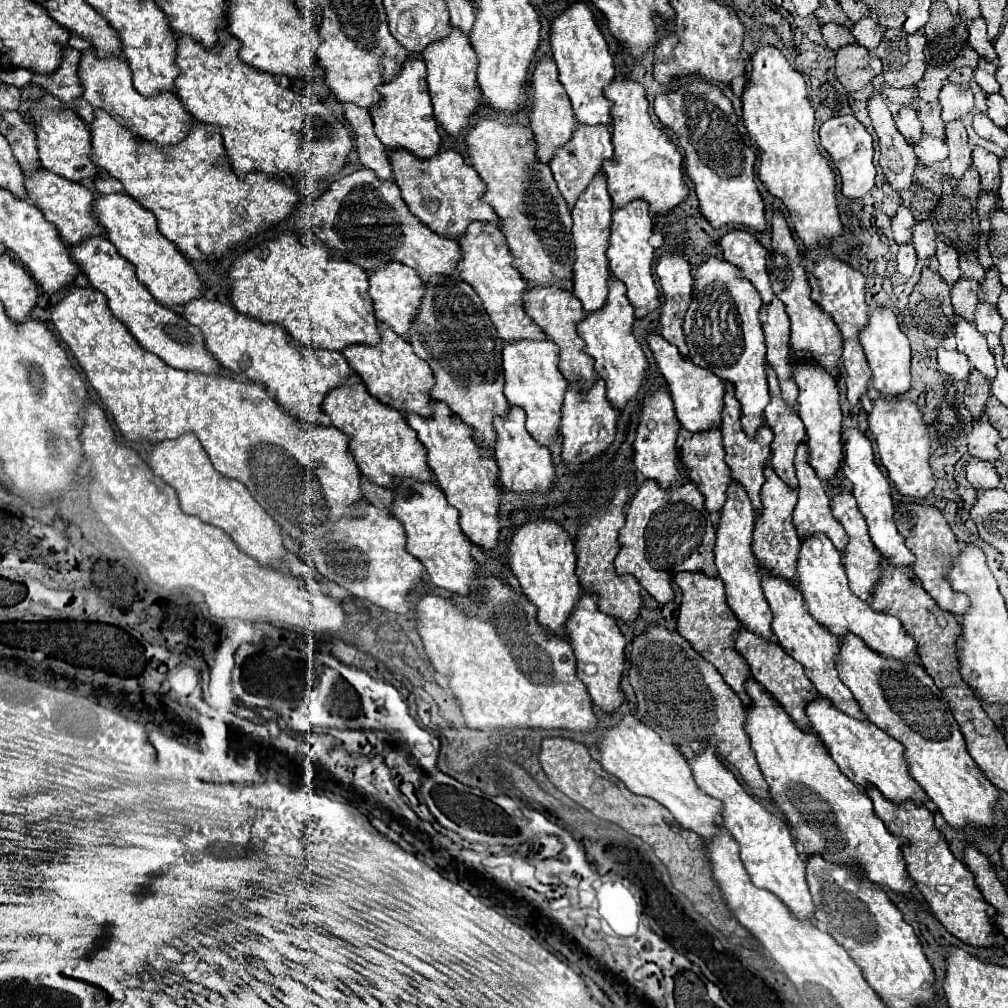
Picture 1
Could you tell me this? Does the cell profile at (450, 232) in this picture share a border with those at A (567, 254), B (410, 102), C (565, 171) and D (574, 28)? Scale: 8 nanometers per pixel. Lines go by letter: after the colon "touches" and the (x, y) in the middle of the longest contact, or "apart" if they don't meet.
A: touches (485, 192)
B: touches (413, 154)
C: apart
D: apart

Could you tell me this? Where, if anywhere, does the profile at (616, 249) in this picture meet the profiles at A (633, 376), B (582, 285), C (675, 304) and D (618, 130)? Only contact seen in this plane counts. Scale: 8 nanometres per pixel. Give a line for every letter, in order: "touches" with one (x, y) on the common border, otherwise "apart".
A: touches (625, 294)
B: touches (608, 244)
C: touches (659, 289)
D: touches (637, 199)

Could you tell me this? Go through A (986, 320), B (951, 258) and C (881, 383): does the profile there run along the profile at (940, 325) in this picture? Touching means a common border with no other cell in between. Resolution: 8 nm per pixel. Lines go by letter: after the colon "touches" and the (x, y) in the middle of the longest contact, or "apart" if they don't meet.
A: apart
B: touches (943, 278)
C: touches (897, 322)

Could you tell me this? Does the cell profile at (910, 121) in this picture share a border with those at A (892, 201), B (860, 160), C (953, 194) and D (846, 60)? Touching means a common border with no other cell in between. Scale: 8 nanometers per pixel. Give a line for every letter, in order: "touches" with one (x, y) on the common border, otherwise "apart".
A: apart
B: apart
C: apart
D: apart

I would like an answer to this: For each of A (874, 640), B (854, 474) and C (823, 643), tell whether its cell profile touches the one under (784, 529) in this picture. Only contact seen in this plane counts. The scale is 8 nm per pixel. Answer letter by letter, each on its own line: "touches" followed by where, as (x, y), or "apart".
A: touches (797, 565)
B: apart
C: touches (780, 577)

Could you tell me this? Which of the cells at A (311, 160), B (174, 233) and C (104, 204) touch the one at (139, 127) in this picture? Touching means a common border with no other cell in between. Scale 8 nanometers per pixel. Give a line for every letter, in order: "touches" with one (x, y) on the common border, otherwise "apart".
A: touches (185, 106)
B: touches (142, 137)
C: apart

